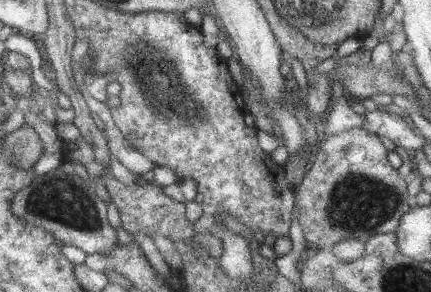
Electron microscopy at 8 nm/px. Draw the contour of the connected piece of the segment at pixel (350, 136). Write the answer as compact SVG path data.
M353 127L321 139L318 148L315 160L307 167L293 192L298 212L297 223L301 226L307 245L314 248L331 247L347 238L365 243L375 234L394 233L403 214L412 207L412 200L405 190L403 176L389 166L388 150L378 137L361 127Z

